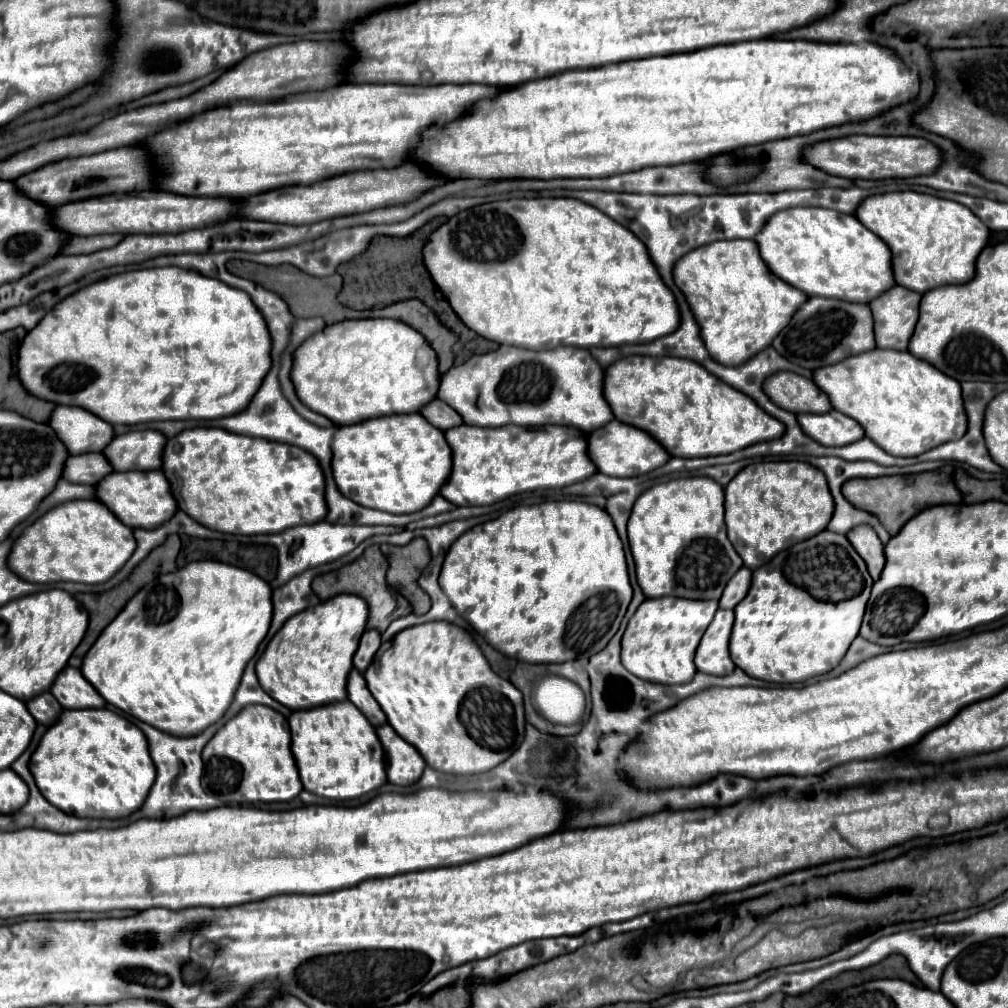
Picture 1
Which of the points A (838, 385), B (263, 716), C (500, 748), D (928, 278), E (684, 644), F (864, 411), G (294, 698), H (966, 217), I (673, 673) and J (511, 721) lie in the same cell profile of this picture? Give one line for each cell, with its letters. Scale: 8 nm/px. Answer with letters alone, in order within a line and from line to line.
A F
B
C J
D H
E I
G

